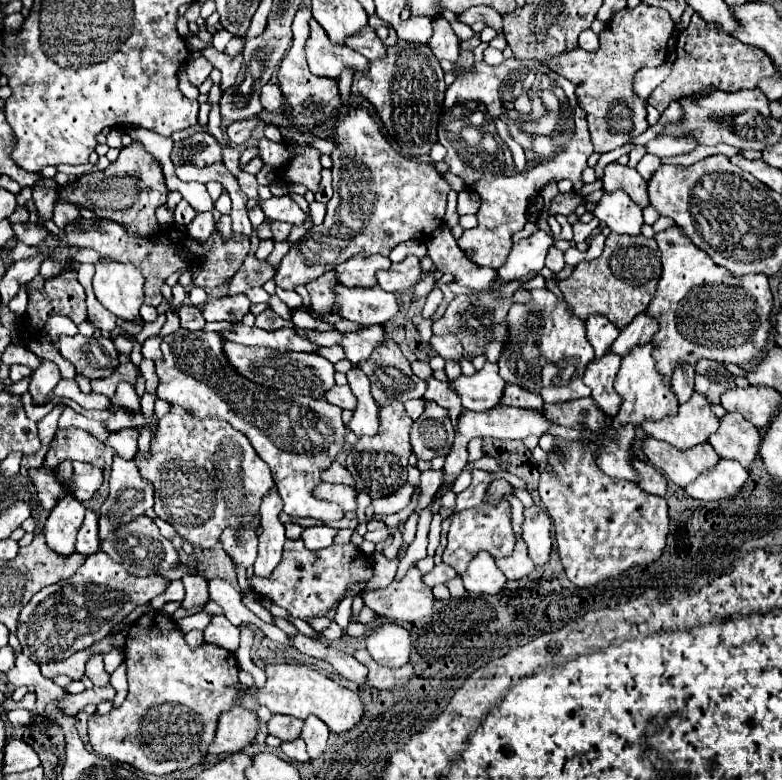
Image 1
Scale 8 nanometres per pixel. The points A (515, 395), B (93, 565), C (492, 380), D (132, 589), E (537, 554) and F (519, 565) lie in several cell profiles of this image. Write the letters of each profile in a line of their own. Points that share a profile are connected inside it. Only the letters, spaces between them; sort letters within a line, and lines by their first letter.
A
B D
C
E
F

